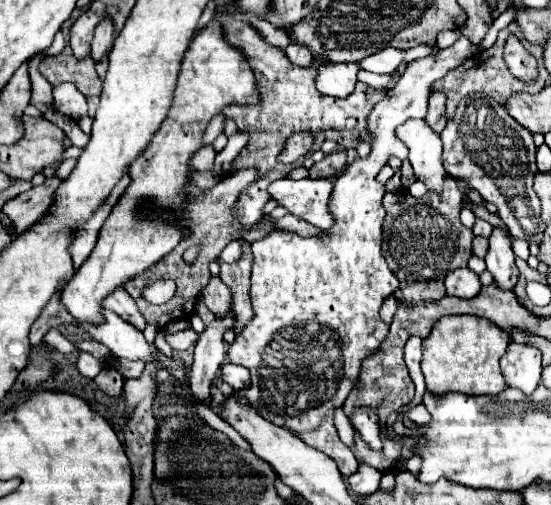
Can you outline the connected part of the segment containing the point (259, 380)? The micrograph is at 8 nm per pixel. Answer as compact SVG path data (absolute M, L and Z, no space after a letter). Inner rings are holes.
M460 36L452 46L440 48L436 56L426 56L420 60L414 60L406 66L404 74L400 76L398 84L388 90L386 98L380 100L372 114L368 116L368 130L374 136L372 152L366 160L354 160L344 174L336 180L332 198L330 198L330 210L336 218L336 226L328 230L328 234L322 236L310 236L302 238L294 232L284 230L272 230L266 238L252 242L252 306L254 306L254 318L242 334L234 340L234 344L228 350L228 360L240 366L246 366L252 374L250 388L242 388L236 392L238 396L244 396L252 408L256 408L264 418L274 422L276 426L288 428L292 434L302 438L308 446L328 454L336 464L344 478L356 472L358 462L352 454L352 450L342 444L338 438L338 432L334 428L334 416L328 414L330 410L342 408L344 400L348 398L348 392L354 388L360 364L366 356L378 350L382 340L388 334L388 324L384 324L378 316L378 310L390 294L398 290L398 280L394 272L388 268L384 254L382 254L382 226L384 226L384 186L376 182L376 174L386 166L386 160L390 154L396 154L400 160L408 158L408 148L396 140L396 126L404 124L408 118L424 118L428 108L428 94L434 80L444 78L450 70L458 68L462 62L466 62L470 56L474 56L480 50L480 46L472 44L466 36ZM316 328L322 328L322 332L332 332L334 338L316 338Z

